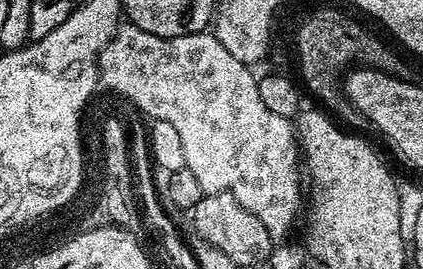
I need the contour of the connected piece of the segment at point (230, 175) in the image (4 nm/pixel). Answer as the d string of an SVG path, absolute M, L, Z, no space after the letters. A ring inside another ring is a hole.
M122 24L118 28L117 34L106 43L103 51L97 57L97 71L100 84L104 88L106 85L107 88L114 89L119 96L126 97L135 108L142 109L149 119L171 123L171 127L175 127L175 131L179 131L179 139L183 143L185 168L191 171L191 175L195 175L195 179L199 179L199 187L203 187L205 194L230 193L235 199L239 199L239 203L243 207L247 207L247 211L251 211L251 215L255 215L255 219L259 219L259 223L263 223L263 227L267 227L267 231L274 239L287 236L292 231L293 224L296 221L298 224L303 213L303 158L297 143L294 122L283 115L274 115L272 111L267 111L267 107L263 107L263 99L259 99L259 87L257 86L257 77L253 73L254 70L250 66L244 65L239 59L235 59L235 55L231 55L231 51L227 51L227 47L223 47L223 43L219 43L219 39L212 32L160 37L143 31L138 25Z

